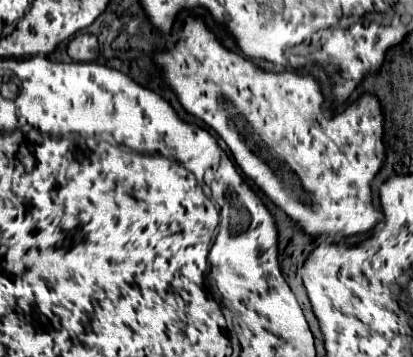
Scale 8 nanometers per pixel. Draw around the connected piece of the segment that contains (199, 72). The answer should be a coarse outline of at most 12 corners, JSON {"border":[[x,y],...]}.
{"border":[[200,18],[156,64],[186,112],[306,234],[378,214],[372,94],[324,114]]}

